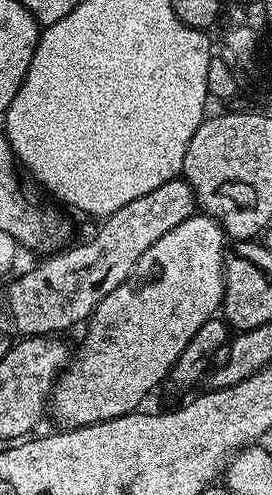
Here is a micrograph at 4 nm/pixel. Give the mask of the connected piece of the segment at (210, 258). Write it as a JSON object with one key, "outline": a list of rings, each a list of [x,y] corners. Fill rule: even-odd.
{"outline":[[[201,212],[191,214],[188,220],[184,220],[184,224],[176,224],[176,228],[172,228],[172,232],[164,232],[164,236],[160,236],[160,240],[156,240],[156,244],[152,244],[152,248],[148,248],[148,252],[144,252],[144,256],[140,256],[136,267],[137,273],[142,273],[142,279],[139,280],[138,286],[130,286],[124,284],[120,288],[116,288],[112,292],[108,292],[108,296],[104,296],[104,300],[100,300],[100,304],[95,308],[93,314],[90,315],[85,323],[84,331],[86,335],[82,338],[78,350],[73,351],[72,357],[66,363],[66,369],[58,375],[58,381],[55,382],[53,390],[50,392],[48,399],[49,409],[54,409],[54,418],[66,428],[76,426],[87,426],[88,424],[96,424],[104,420],[112,420],[116,416],[124,416],[125,414],[135,413],[139,409],[138,406],[158,385],[163,381],[167,381],[170,375],[170,369],[174,366],[176,360],[180,356],[180,352],[184,352],[184,348],[188,348],[188,340],[192,340],[192,336],[196,336],[196,332],[200,332],[200,324],[204,324],[207,320],[215,317],[219,313],[222,304],[222,259],[224,251],[228,246],[228,238],[224,233],[218,221],[208,217]]]}

